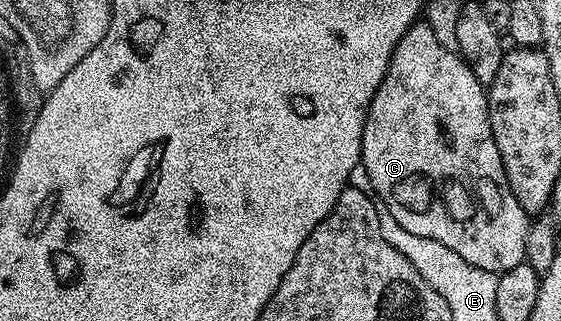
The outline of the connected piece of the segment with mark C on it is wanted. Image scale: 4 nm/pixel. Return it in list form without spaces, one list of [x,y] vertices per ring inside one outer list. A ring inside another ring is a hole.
[[[416,22],[400,38],[393,50],[385,78],[381,86],[377,86],[377,94],[373,94],[373,102],[367,107],[365,130],[361,138],[361,162],[365,166],[365,174],[369,174],[370,191],[378,200],[385,202],[385,206],[389,206],[389,214],[393,214],[393,218],[397,218],[397,222],[401,222],[401,226],[405,226],[409,234],[417,234],[421,238],[433,238],[433,242],[441,242],[441,246],[449,246],[449,250],[461,254],[465,262],[496,274],[508,272],[513,270],[513,266],[524,263],[529,213],[521,206],[521,202],[517,202],[517,198],[513,198],[513,190],[509,190],[509,182],[505,178],[505,166],[501,162],[497,142],[493,142],[493,134],[489,126],[485,86],[477,82],[473,70],[465,63],[458,51],[441,46],[441,42],[437,42],[433,30],[426,22]]]

